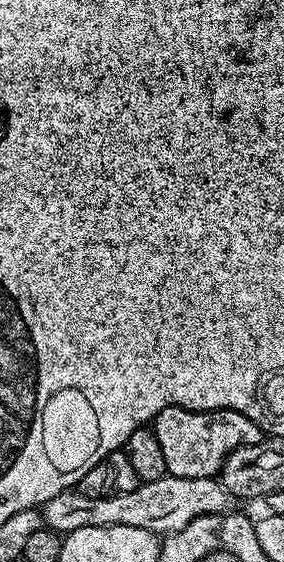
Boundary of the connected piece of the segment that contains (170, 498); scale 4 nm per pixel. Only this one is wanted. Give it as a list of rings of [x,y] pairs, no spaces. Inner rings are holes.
[[[169,475],[155,481],[143,481],[136,491],[125,495],[112,495],[104,499],[92,499],[77,491],[67,491],[48,499],[40,512],[45,528],[54,529],[63,535],[80,531],[80,527],[140,527],[159,535],[169,535],[188,527],[192,519],[209,513],[224,513],[231,508],[232,498],[221,480],[184,479]]]

